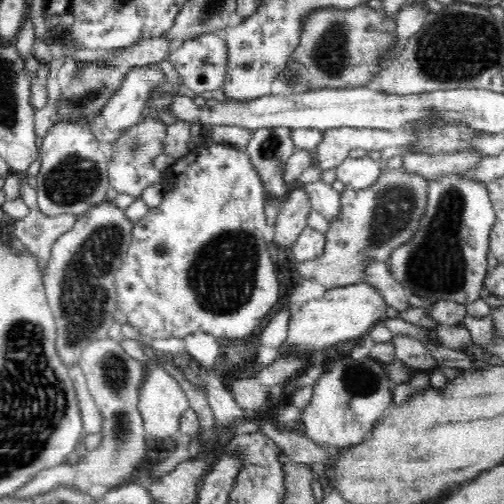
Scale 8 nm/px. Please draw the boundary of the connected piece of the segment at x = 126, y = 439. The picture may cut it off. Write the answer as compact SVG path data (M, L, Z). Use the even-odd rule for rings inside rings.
M110 337L92 340L78 358L78 365L84 373L86 386L102 415L102 440L96 450L88 451L75 465L62 463L54 468L46 468L37 473L30 482L22 485L14 494L15 498L30 500L38 494L50 492L58 486L67 486L80 492L90 492L92 486L112 489L137 476L140 466L146 462L148 454L147 434L142 415L138 412L140 384L144 381L145 366L128 355L118 340Z

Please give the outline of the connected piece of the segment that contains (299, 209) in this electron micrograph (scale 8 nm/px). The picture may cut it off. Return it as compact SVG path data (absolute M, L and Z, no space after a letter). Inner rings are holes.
M301 188L290 191L282 200L276 222L273 242L278 246L290 246L307 227L308 212L313 210L309 195Z

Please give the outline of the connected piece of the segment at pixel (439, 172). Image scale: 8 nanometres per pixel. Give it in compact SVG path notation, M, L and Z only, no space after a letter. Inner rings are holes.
M458 150L442 154L406 153L402 155L403 168L430 182L446 174L458 174L476 166L484 157L476 150Z

